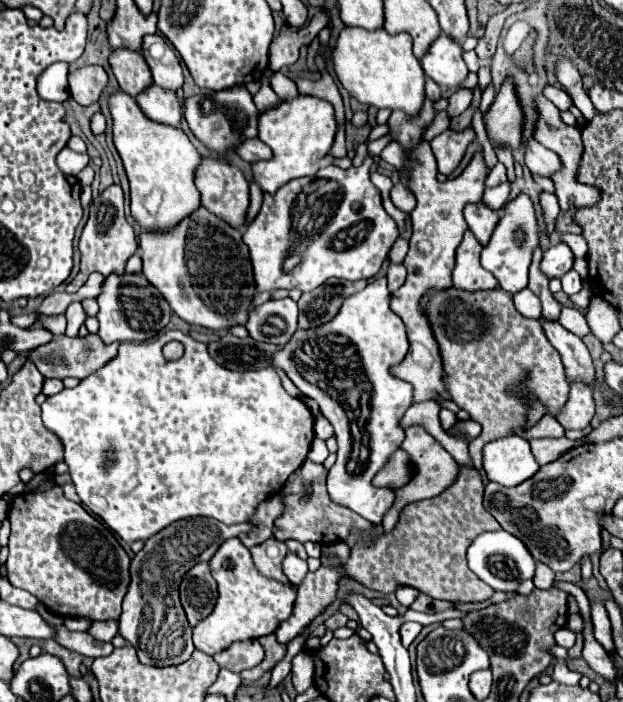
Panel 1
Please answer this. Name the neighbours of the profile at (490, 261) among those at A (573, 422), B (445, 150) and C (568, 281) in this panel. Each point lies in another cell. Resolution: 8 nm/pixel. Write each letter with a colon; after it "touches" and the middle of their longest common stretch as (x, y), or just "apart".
A: apart
B: apart
C: apart

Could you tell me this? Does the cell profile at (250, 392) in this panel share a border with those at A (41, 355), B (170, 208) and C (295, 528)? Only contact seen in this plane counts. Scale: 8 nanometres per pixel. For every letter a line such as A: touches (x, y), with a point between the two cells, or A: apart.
A: touches (101, 367)
B: apart
C: touches (290, 475)

